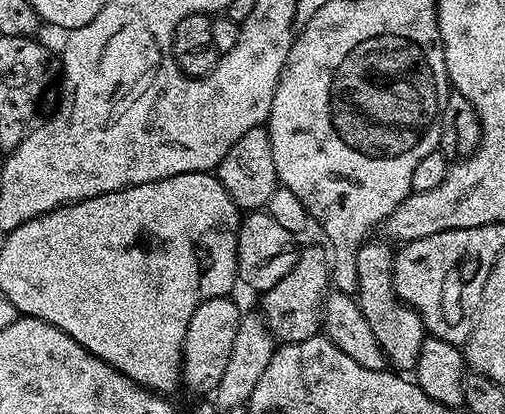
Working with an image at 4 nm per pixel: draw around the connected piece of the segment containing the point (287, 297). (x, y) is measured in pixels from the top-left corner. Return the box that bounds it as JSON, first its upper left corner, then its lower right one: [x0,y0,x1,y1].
[261,246,329,343]

